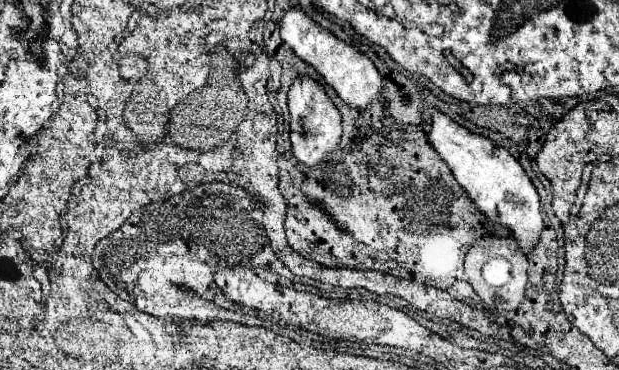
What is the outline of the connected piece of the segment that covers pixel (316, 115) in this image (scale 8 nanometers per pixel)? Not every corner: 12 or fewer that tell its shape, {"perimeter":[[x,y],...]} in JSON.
{"perimeter":[[311,77],[289,89],[291,151],[315,167],[339,145],[341,113]]}

